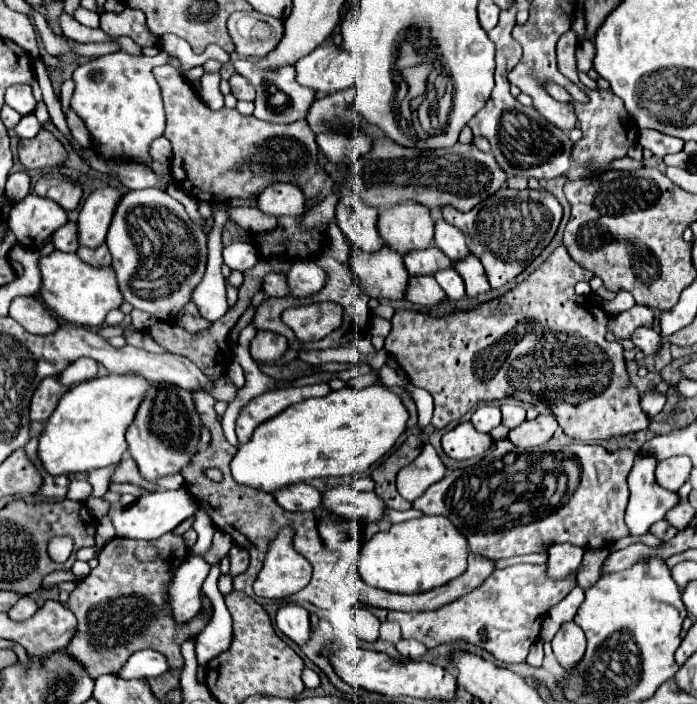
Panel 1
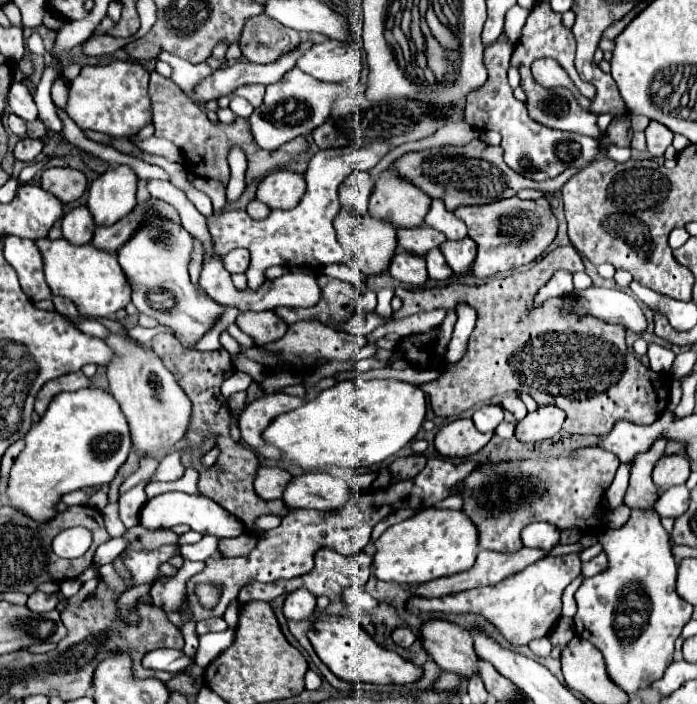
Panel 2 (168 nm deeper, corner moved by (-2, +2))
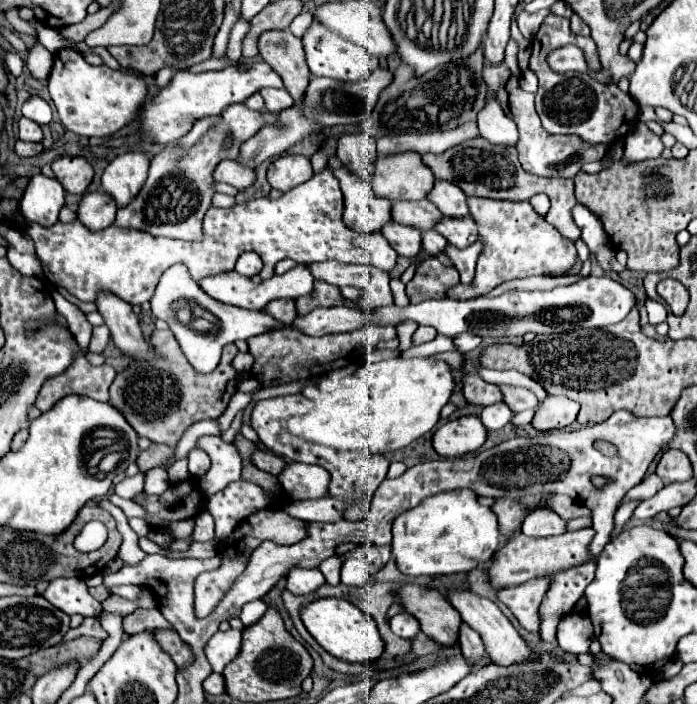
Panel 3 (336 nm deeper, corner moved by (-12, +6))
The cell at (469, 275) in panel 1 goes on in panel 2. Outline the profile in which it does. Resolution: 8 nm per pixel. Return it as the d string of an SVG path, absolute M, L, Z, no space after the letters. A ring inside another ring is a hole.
M468 236L462 240L444 240L438 248L454 270L454 274L468 274L470 262L474 262L476 254L476 244Z

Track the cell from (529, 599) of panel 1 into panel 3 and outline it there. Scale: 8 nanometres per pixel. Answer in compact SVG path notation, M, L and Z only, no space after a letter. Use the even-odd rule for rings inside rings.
M534 578L532 582L524 582L520 586L500 588L496 592L498 600L506 604L520 626L528 632L540 632L540 602L548 592L552 578Z

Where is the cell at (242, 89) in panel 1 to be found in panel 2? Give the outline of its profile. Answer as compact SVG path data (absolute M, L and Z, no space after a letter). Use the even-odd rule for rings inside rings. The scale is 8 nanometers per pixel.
M250 84L250 86L240 86L236 92L236 96L246 98L254 108L258 108L264 102L264 88L258 84Z

